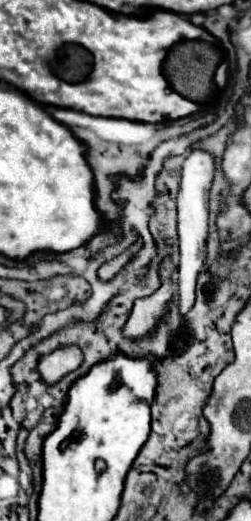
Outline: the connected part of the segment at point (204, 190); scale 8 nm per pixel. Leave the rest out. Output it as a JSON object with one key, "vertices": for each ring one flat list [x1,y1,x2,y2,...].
{"vertices":[[191,151,187,161,183,163,183,179,181,189,177,193,177,221,179,221,179,249,181,259,177,267,177,303,179,313,187,315,195,303,195,283,197,275,203,267,203,261,207,257,205,239,207,239,207,215,209,215,209,187,215,175,215,161,213,155,207,151]]}

